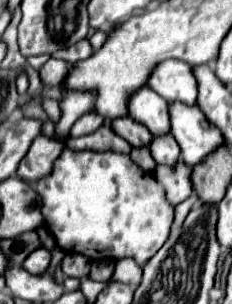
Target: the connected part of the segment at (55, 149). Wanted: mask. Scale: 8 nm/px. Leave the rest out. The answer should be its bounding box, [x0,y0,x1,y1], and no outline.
[17,136,63,182]

